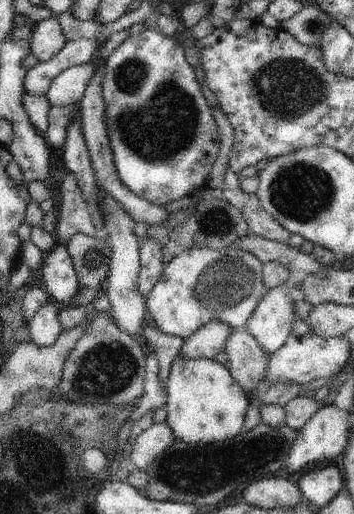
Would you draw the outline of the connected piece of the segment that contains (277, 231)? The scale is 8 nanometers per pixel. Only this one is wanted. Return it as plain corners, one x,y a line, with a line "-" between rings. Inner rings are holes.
226,168
221,187
223,197
242,210
250,233
281,244
286,243
292,233
262,209
256,194
247,194
240,188
240,180
240,176
232,168

